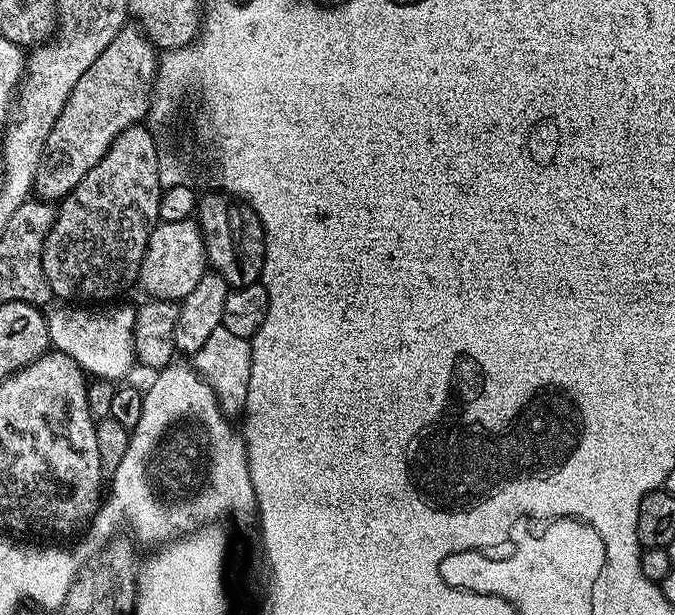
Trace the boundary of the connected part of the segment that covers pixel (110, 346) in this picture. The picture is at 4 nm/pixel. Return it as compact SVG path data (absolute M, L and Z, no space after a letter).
M56 306L51 313L47 313L48 339L51 347L58 352L65 352L78 362L89 377L101 376L104 380L120 380L136 360L134 350L134 322L136 321L136 308L112 308L116 306Z

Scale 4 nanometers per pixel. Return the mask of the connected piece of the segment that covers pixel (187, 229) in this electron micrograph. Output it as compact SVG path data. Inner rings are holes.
M189 218L182 222L163 222L156 225L150 234L150 242L140 267L139 287L144 287L154 300L170 300L179 302L198 286L198 281L209 271L208 255L204 249L204 239L200 233L200 225Z

